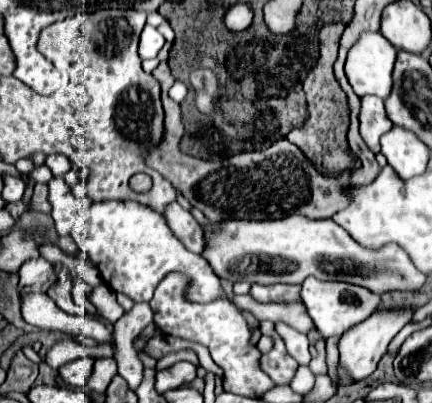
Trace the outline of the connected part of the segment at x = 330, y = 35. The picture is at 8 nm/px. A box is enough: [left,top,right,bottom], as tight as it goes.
[287,23,359,173]

